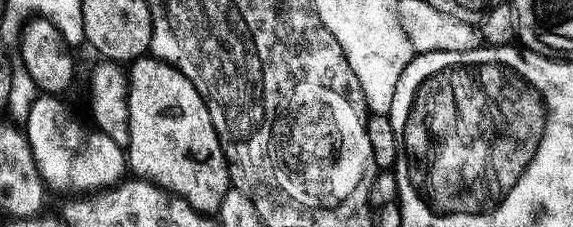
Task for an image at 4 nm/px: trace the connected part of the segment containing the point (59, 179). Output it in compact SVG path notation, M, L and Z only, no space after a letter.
M39 94L24 120L26 139L34 154L38 172L51 188L75 187L78 190L75 192L86 193L113 186L127 174L127 152L103 131L91 129L89 126L81 127L66 112L62 101L56 95Z

